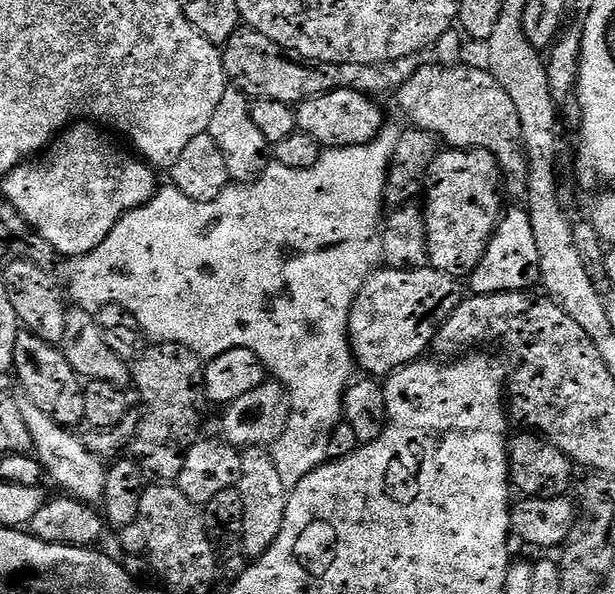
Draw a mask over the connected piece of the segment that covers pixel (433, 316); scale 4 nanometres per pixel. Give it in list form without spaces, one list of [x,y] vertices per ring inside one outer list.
[[[432,266],[411,270],[373,271],[367,277],[362,291],[350,310],[348,319],[348,342],[357,365],[365,368],[372,378],[387,378],[410,363],[419,361],[436,336],[436,331],[448,320],[448,315],[460,304],[460,288],[453,277]]]

